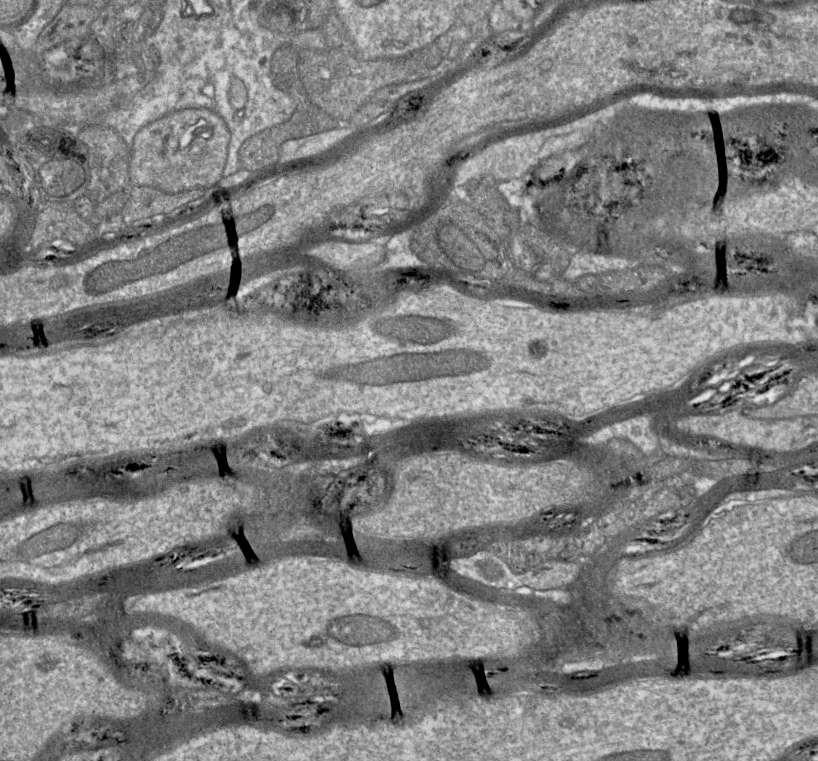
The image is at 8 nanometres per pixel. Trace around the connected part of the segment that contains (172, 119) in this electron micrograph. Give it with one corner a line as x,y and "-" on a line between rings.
190,108
170,113
135,135
130,148
131,185
150,186
167,193
214,185
222,178
229,142
227,124
213,111

